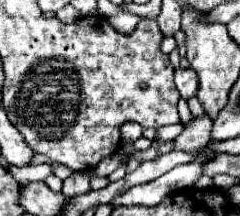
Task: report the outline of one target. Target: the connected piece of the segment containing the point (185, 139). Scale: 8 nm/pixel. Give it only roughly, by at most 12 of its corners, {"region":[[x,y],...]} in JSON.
{"region":[[191,119],[175,149],[197,151],[211,139],[211,119]]}

